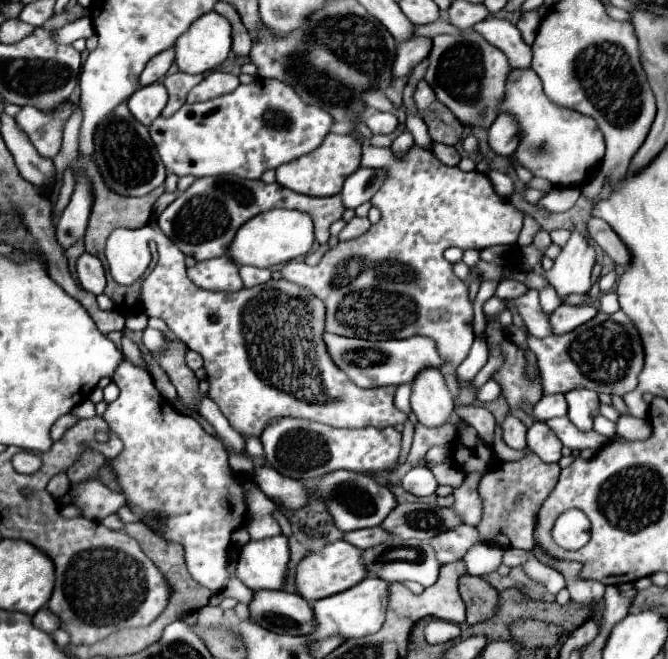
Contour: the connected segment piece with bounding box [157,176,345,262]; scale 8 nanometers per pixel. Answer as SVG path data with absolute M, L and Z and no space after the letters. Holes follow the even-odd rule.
M205 176L205 178L197 178L187 188L185 194L181 194L171 206L167 206L163 214L159 216L157 224L167 236L177 238L175 244L185 256L193 256L197 262L201 262L201 260L227 254L227 248L235 232L239 230L239 226L251 220L253 216L273 208L307 212L315 224L315 240L319 244L325 244L329 240L329 226L335 220L339 220L341 214L345 212L345 206L339 194L329 198L313 198L313 196L303 196L289 188L283 188L279 182L265 184L263 180L243 180L237 176L237 196L235 196L235 176ZM207 188L211 188L211 198Z

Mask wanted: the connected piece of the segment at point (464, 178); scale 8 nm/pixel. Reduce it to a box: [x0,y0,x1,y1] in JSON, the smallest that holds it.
[283,144,523,394]

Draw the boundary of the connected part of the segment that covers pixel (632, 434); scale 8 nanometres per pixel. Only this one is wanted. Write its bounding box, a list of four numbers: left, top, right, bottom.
[617,416,651,440]

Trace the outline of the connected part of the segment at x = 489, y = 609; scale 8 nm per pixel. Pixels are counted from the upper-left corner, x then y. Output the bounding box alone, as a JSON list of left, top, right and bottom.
[459,576,499,624]

